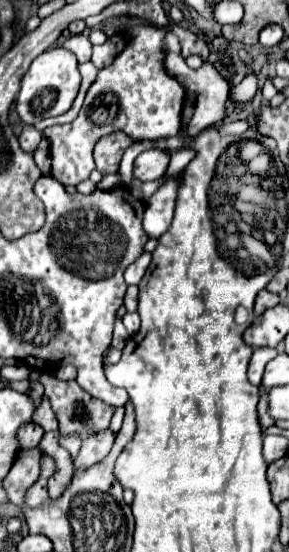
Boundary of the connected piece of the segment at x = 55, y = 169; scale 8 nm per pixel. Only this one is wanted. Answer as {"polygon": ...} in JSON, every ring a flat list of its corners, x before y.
{"polygon":[[142,23,130,27,128,33,132,35,132,41,116,55,112,65,100,69,96,81,86,91,84,107,78,117,72,123,54,125,42,131,42,135,50,141,52,177,62,185,78,185,90,177,94,171,94,143,98,143,104,135,122,131,134,141,156,141,170,139,180,133,180,113,186,91,164,69,162,39,166,31]]}

